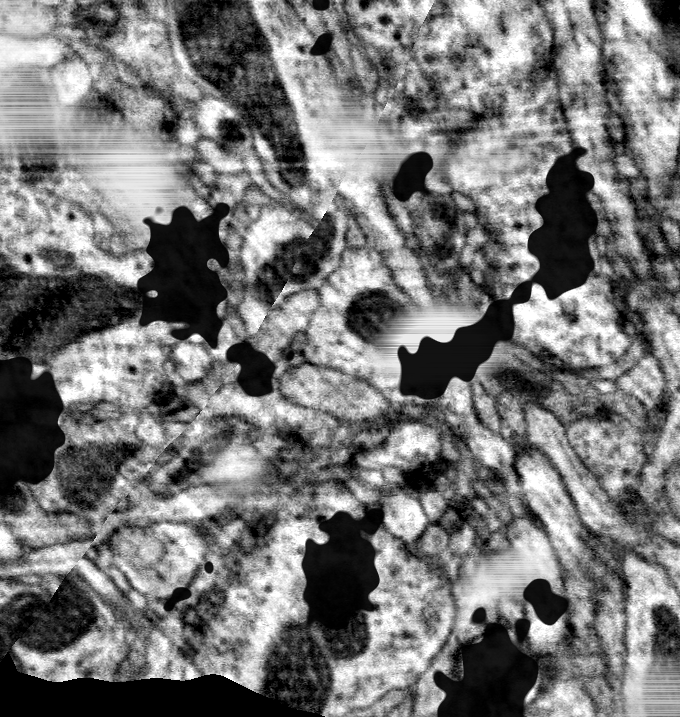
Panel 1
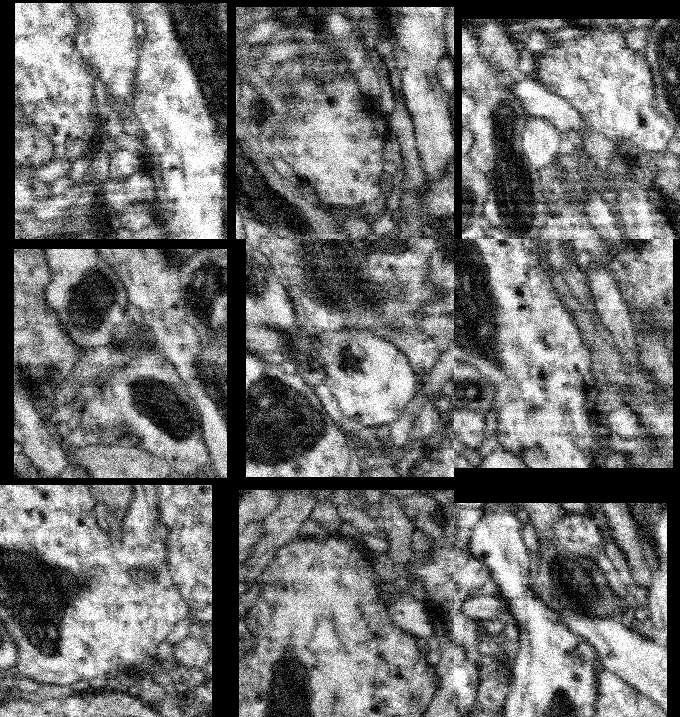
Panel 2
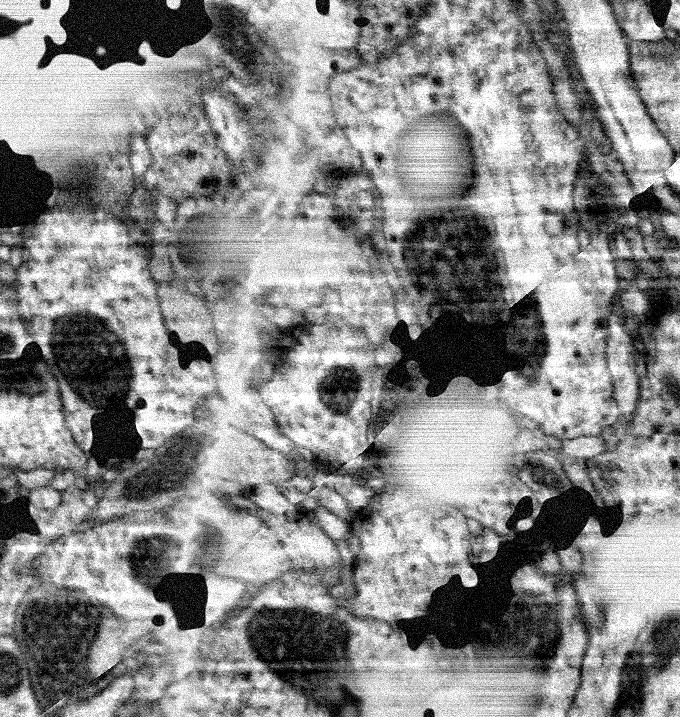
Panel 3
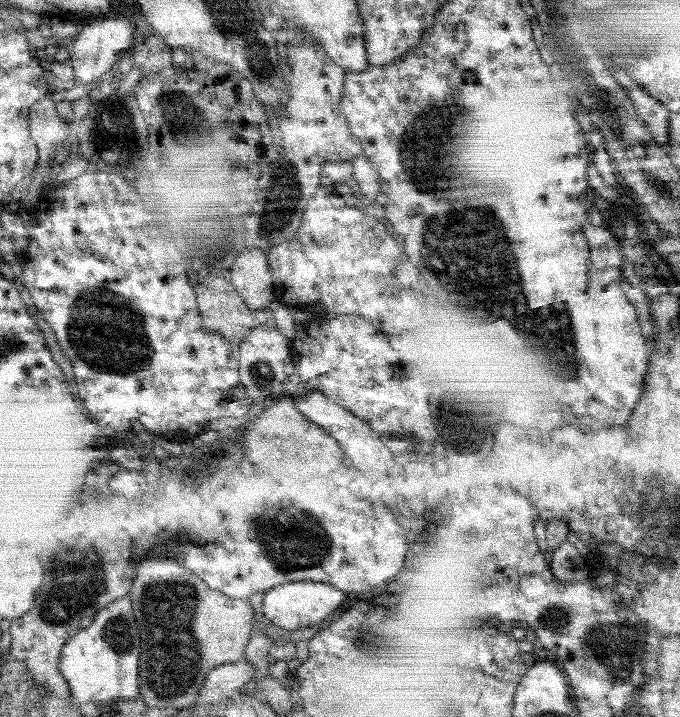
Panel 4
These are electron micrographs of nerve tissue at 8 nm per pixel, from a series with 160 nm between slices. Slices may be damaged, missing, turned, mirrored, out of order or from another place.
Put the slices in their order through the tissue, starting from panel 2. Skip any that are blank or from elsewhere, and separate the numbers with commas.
2, 1, 3, 4

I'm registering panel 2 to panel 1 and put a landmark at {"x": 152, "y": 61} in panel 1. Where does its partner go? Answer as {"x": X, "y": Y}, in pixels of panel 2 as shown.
{"x": 623, "y": 114}

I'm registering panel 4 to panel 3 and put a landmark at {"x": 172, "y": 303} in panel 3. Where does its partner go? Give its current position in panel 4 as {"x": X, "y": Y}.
{"x": 193, "y": 276}

